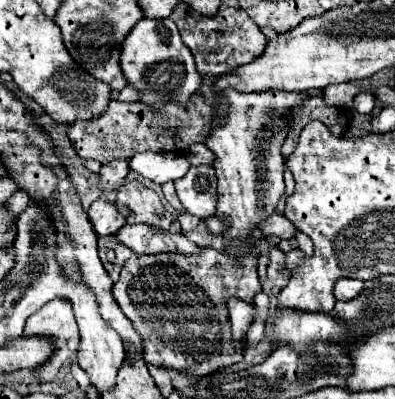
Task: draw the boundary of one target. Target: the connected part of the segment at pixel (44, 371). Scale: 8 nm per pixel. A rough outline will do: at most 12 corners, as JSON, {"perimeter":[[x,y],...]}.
{"perimeter":[[60,298],[28,318],[24,336],[52,338],[52,358],[36,372],[54,382],[78,352],[72,304]]}

